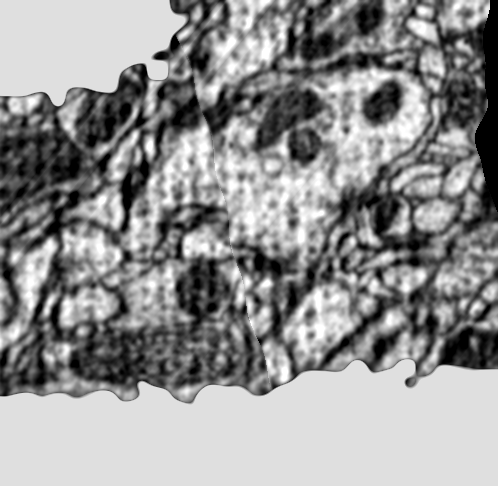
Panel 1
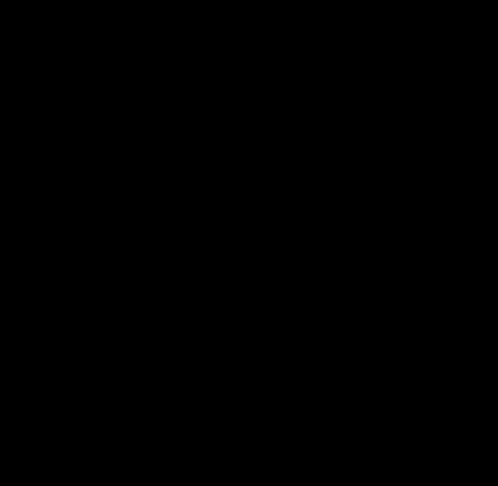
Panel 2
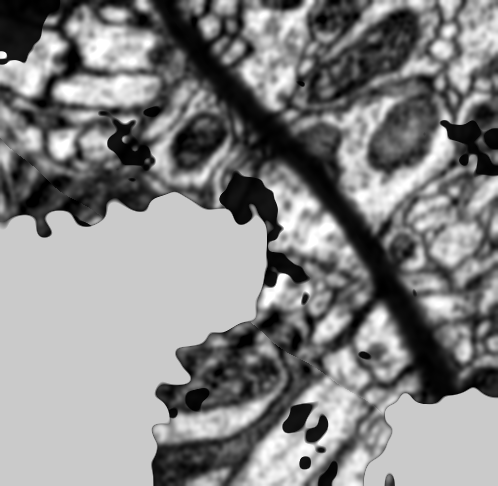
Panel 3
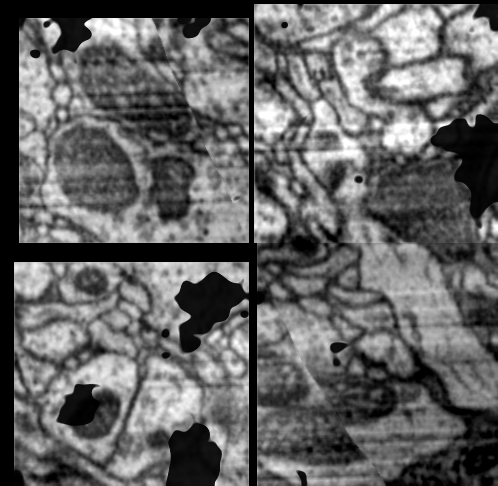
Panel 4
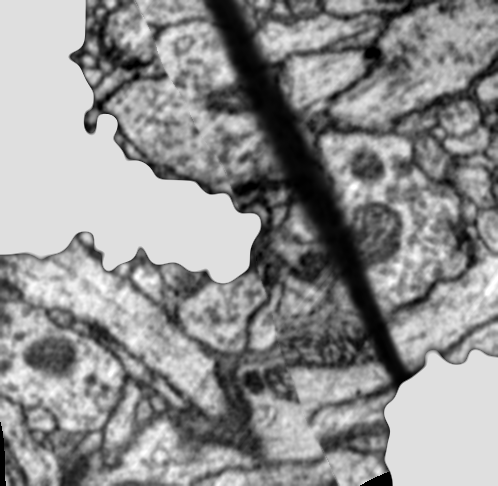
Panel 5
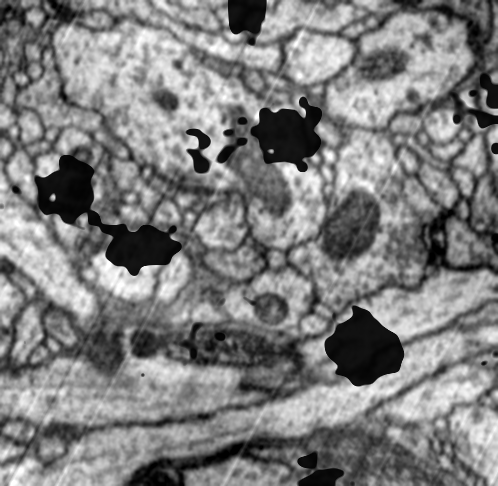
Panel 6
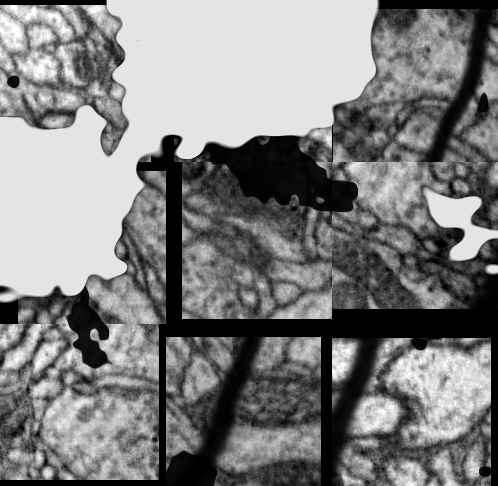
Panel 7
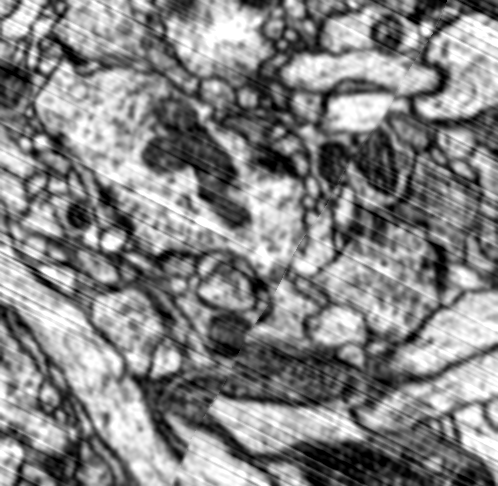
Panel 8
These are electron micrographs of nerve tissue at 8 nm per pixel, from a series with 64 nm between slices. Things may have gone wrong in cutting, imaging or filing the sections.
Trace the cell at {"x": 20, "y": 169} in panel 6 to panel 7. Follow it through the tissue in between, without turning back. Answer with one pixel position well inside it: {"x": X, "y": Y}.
{"x": 13, "y": 34}

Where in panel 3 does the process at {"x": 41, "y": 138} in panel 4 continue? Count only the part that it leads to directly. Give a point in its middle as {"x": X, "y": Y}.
{"x": 473, "y": 100}

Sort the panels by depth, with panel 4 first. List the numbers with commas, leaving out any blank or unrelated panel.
4, 3, 1, 7, 8, 5, 6

